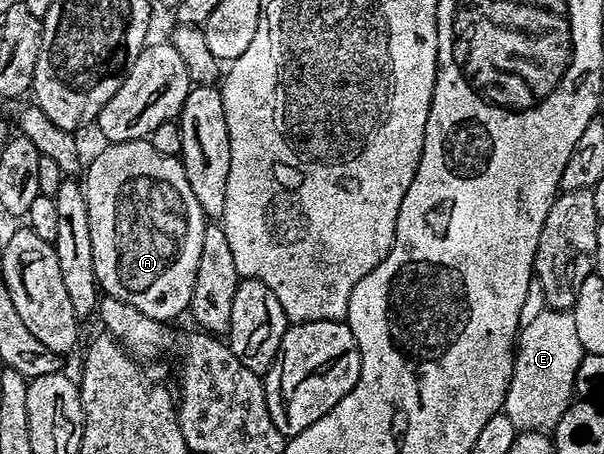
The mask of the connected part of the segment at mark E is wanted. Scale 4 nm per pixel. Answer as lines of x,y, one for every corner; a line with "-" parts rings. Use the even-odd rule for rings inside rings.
543,308
522,325
516,339
513,374
502,409
518,431
541,432
554,427
573,400
576,372
584,353
577,338
576,320
570,311

